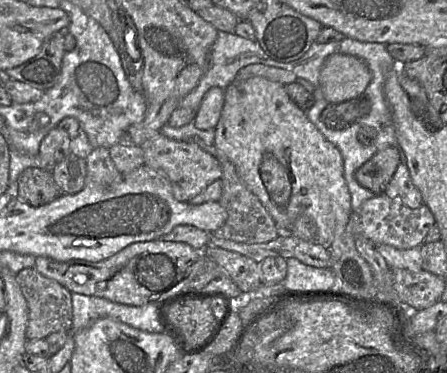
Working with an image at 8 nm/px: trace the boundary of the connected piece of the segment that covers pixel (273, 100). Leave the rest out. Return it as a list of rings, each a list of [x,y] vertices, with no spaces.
[[[252,77],[245,81],[235,81],[224,89],[224,105],[217,126],[214,129],[214,145],[235,166],[236,171],[247,188],[259,199],[279,229],[279,235],[291,235],[291,226],[299,216],[309,218],[315,225],[315,242],[329,248],[333,241],[343,234],[353,213],[351,195],[344,179],[343,159],[339,149],[328,141],[316,126],[308,119],[306,112],[301,110],[289,97],[284,85],[263,77]]]

